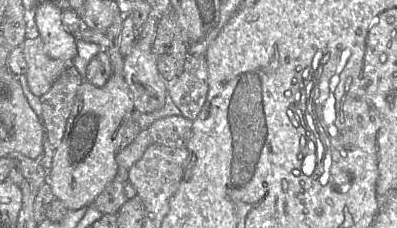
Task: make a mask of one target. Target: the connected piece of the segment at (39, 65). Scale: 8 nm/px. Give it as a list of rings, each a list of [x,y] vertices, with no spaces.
[[[40,36],[25,39],[22,51],[27,63],[26,79],[29,90],[37,97],[47,93],[63,70],[72,64],[59,59],[50,58]]]

